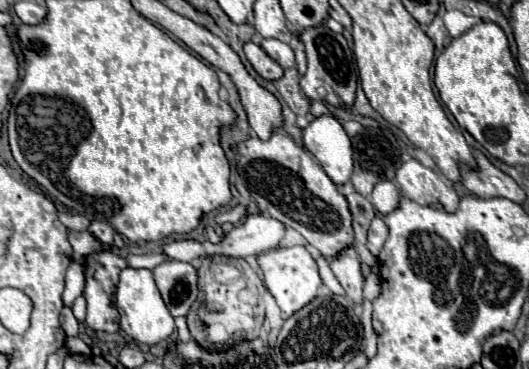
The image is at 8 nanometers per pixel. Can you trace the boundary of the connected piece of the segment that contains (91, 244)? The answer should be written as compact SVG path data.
M68 230L68 242L74 250L74 260L76 262L84 262L84 258L88 254L92 254L92 250L102 250L102 244L90 234L90 232L76 232L76 230Z

